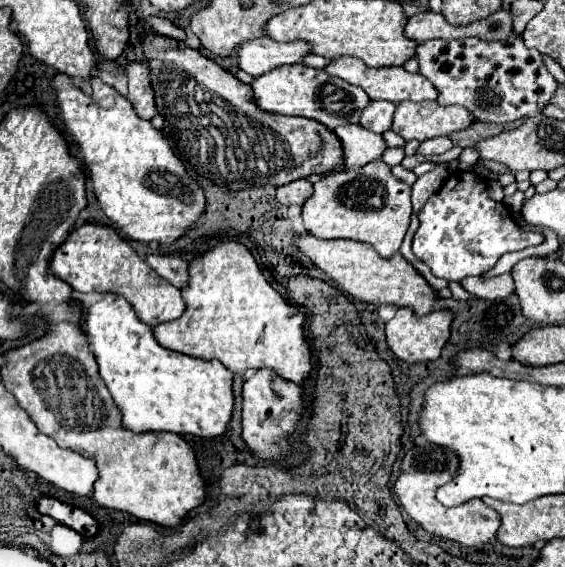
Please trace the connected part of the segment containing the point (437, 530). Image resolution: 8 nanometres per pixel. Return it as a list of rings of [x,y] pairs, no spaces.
[[[421,444],[405,454],[401,464],[401,474],[393,490],[401,502],[401,508],[429,534],[449,538],[453,542],[459,542],[465,548],[491,542],[497,536],[497,530],[501,526],[499,512],[483,504],[483,500],[469,500],[457,508],[445,508],[435,498],[437,488],[451,482],[457,470],[459,470],[459,458],[455,452],[435,444]]]

